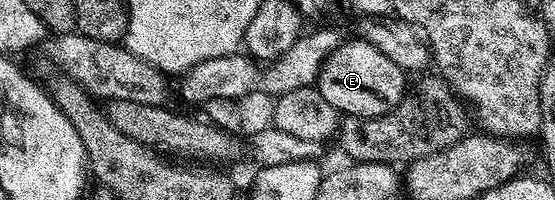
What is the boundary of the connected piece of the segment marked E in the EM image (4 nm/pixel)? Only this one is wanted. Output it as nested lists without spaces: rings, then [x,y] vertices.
[[[367,39],[344,41],[325,61],[316,82],[316,88],[332,107],[343,116],[361,116],[372,119],[390,112],[400,104],[408,91],[407,72],[399,69],[390,57]]]

